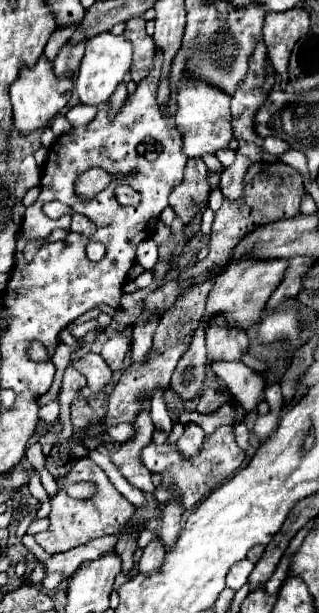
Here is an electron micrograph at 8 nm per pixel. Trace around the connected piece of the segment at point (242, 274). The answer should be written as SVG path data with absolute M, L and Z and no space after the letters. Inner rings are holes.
M240 258L238 262L230 264L230 268L226 268L226 272L220 272L212 284L210 296L206 298L206 308L204 308L204 316L198 324L198 328L192 334L190 346L188 350L182 354L174 376L172 376L172 390L182 398L182 400L194 400L200 396L202 386L204 386L204 378L206 378L206 360L204 360L204 332L208 328L210 322L214 322L220 314L224 316L226 324L232 328L240 328L240 330L250 330L262 316L264 306L272 294L272 290L280 284L284 270L288 268L286 260L274 260L274 262L264 262L264 260L256 260L256 258ZM192 364L194 366L194 382L192 382L192 390L188 390L186 386L182 386L182 370Z

